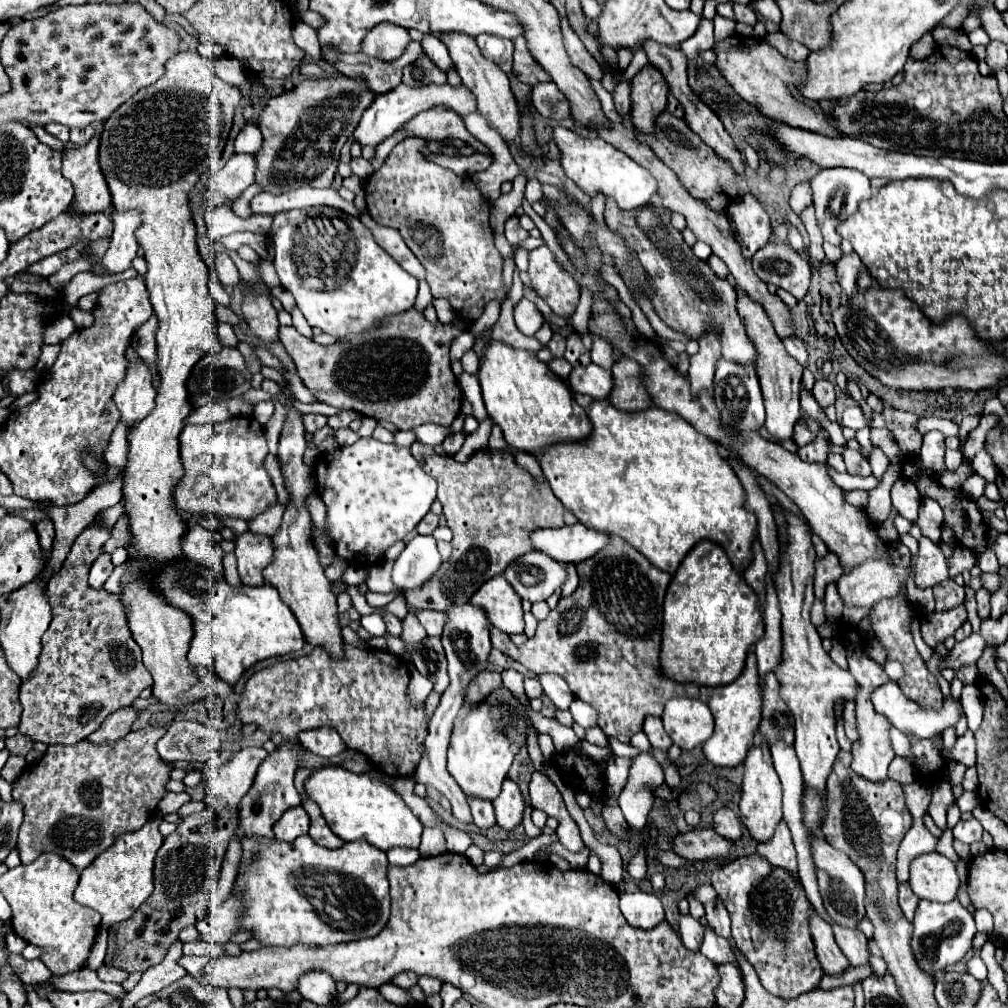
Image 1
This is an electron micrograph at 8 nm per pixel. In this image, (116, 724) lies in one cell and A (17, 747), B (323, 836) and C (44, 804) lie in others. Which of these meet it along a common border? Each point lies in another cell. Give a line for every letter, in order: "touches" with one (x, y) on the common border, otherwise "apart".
A: apart
B: apart
C: touches (107, 742)

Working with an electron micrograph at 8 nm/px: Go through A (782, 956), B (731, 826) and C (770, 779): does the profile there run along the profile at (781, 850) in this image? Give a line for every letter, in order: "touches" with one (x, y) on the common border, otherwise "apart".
A: touches (775, 865)
B: apart
C: touches (773, 835)

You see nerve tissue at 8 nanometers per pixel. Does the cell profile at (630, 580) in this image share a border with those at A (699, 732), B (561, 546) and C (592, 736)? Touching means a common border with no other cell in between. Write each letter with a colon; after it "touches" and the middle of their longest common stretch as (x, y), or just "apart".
A: touches (675, 697)
B: touches (595, 554)
C: touches (603, 730)

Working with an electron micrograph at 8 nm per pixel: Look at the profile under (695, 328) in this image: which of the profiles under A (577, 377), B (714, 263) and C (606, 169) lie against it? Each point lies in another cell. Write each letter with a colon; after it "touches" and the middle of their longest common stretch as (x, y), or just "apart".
A: apart
B: touches (714, 272)
C: touches (623, 209)

